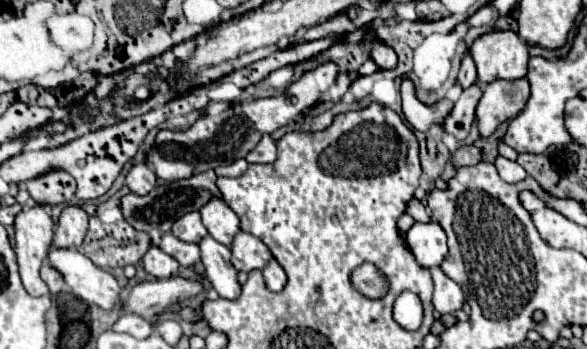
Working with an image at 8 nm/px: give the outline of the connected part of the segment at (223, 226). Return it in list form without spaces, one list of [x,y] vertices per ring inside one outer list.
[[[212,197],[200,209],[200,215],[202,215],[202,221],[204,221],[208,233],[224,245],[230,245],[234,235],[240,231],[240,221],[238,221],[236,213],[218,197]]]

